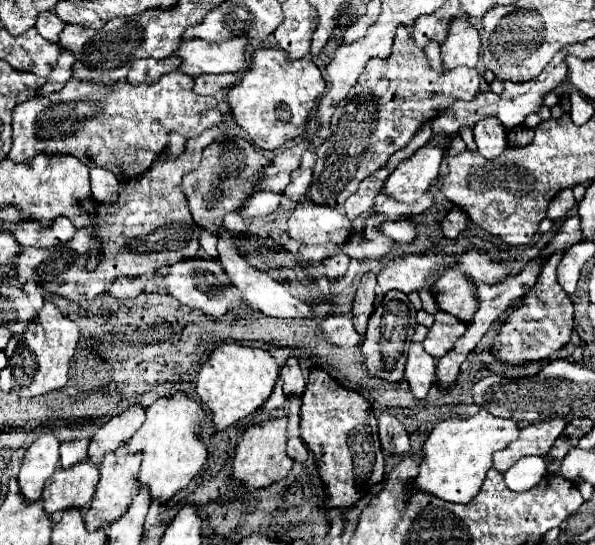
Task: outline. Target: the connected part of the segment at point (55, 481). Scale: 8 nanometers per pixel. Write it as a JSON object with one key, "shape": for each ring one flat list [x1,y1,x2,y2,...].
{"shape":[[81,460,71,468,57,468,47,484,43,486,45,512,53,516,65,508,83,508,87,510,99,482,99,466,91,460]]}

